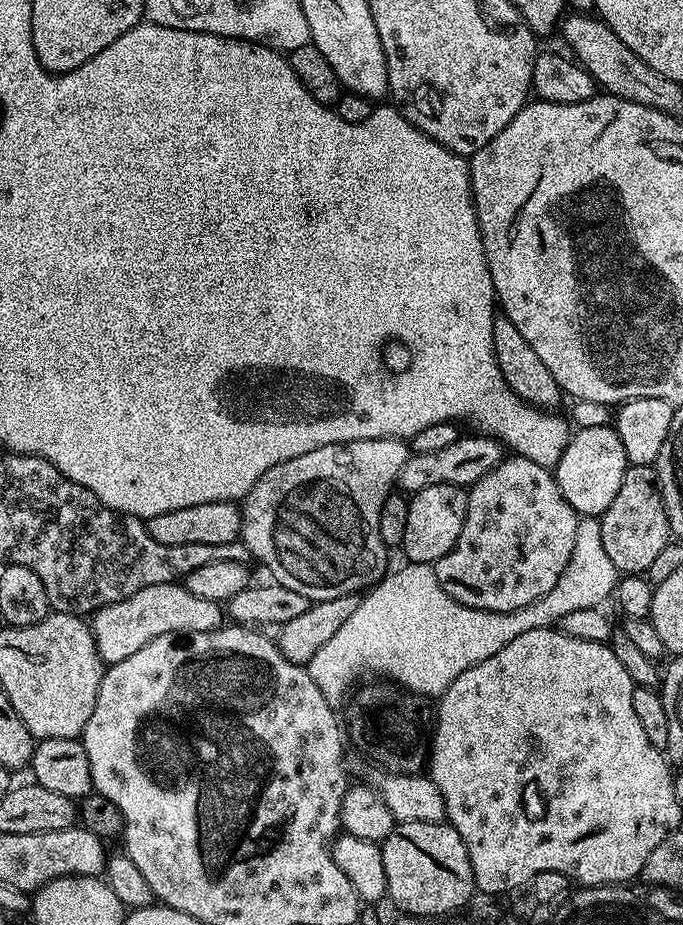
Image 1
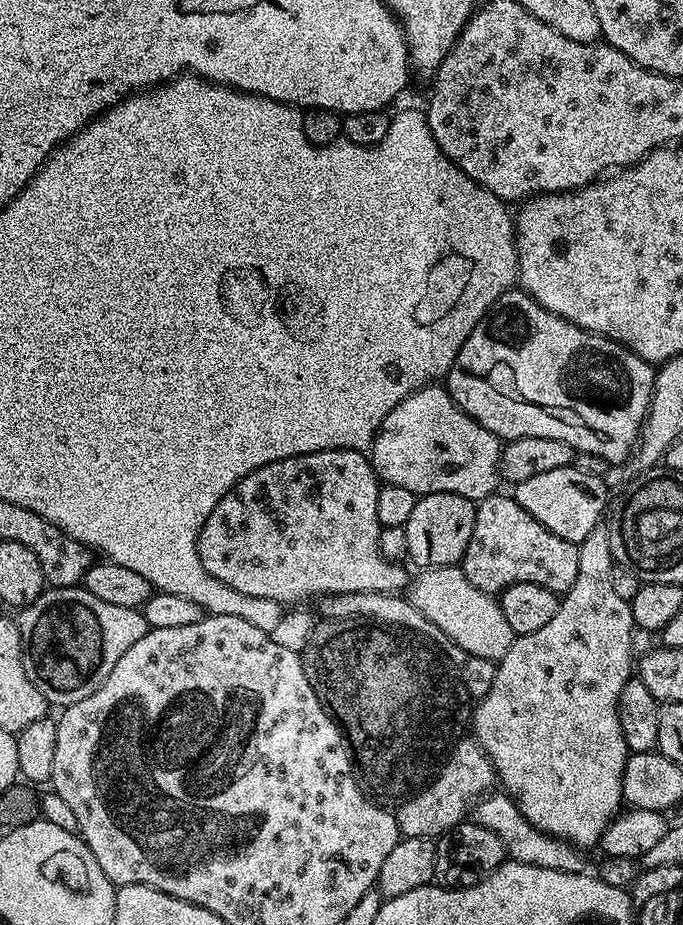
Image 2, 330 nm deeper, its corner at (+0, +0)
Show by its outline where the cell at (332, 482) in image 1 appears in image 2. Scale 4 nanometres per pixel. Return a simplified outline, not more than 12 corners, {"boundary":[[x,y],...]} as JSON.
{"boundary":[[447,387],[386,414],[384,484],[479,502],[501,483],[500,437]]}

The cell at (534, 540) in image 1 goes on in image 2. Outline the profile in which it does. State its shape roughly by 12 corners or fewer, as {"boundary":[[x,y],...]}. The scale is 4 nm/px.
{"boundary":[[511,496],[476,504],[462,567],[478,590],[563,594],[578,547]]}

